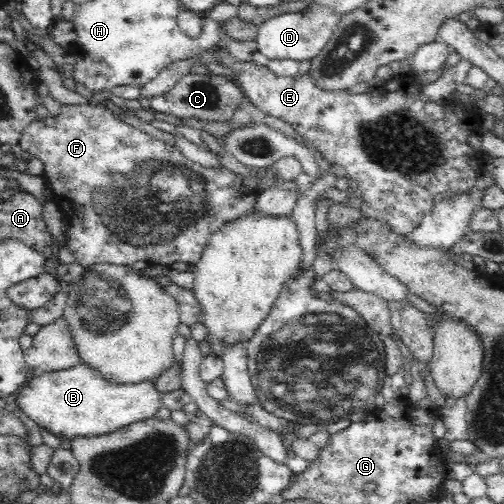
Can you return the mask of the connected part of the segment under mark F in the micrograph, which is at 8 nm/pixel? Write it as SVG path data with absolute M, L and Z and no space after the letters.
M90 103L83 105L62 105L60 115L52 117L48 115L45 120L38 118L34 119L30 124L22 131L19 145L24 150L28 150L32 156L40 158L44 163L44 171L42 173L43 184L46 188L50 188L53 202L55 202L58 208L61 210L64 218L70 224L71 239L69 240L70 253L74 257L74 264L78 264L84 268L92 267L96 264L114 264L122 265L124 267L131 265L138 261L146 261L150 265L164 265L169 267L176 262L186 263L187 265L194 265L200 262L203 250L208 245L210 236L222 228L224 222L230 222L234 218L240 218L240 216L246 216L250 212L254 212L255 206L258 200L258 195L264 190L262 177L269 177L274 175L278 177L277 170L273 166L266 166L266 168L253 168L254 172L250 176L242 176L232 172L230 168L224 168L221 163L218 166L205 167L198 163L194 163L184 157L180 153L178 147L169 145L168 143L148 135L139 129L136 129L122 120L118 119L110 109L107 109L103 104Z

